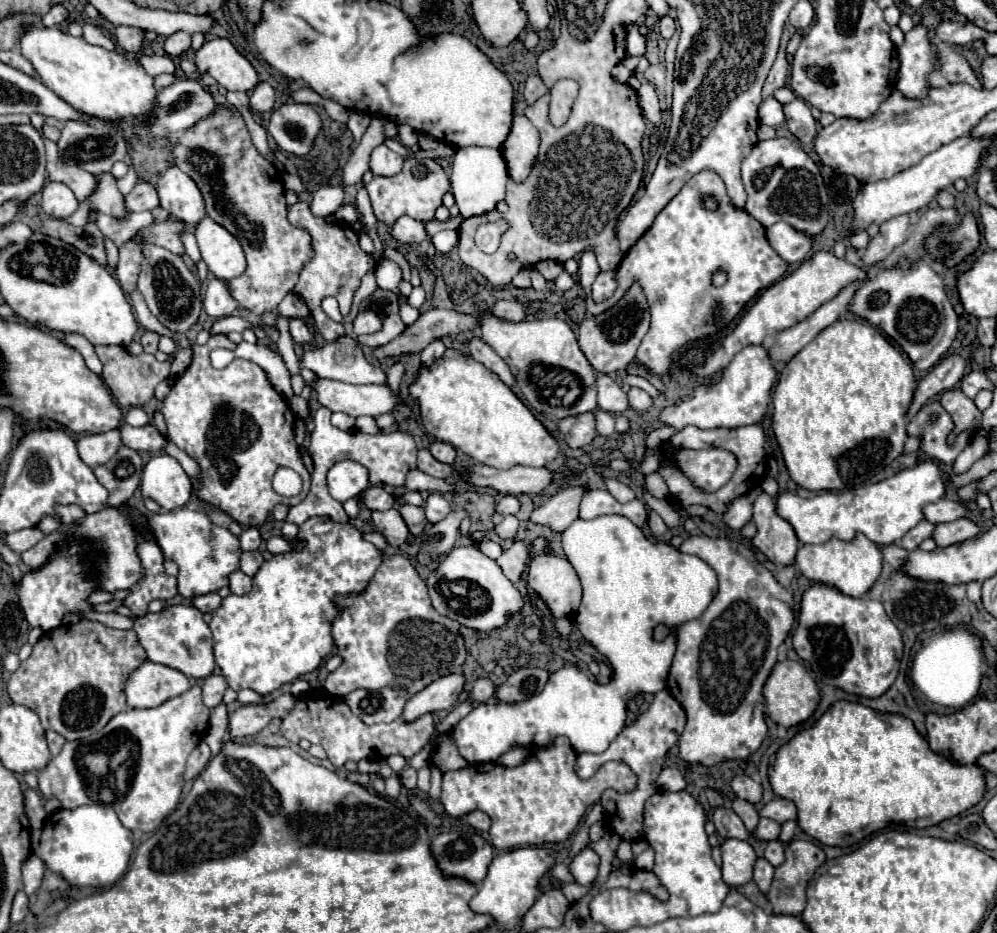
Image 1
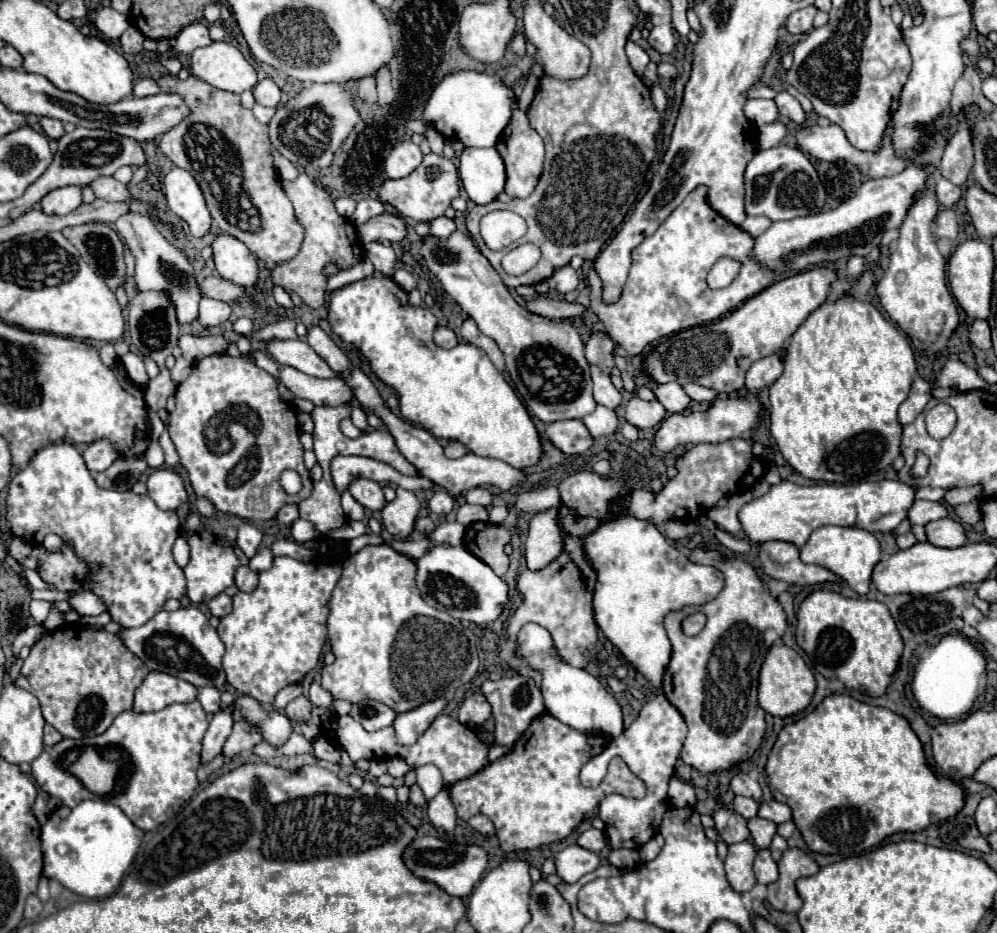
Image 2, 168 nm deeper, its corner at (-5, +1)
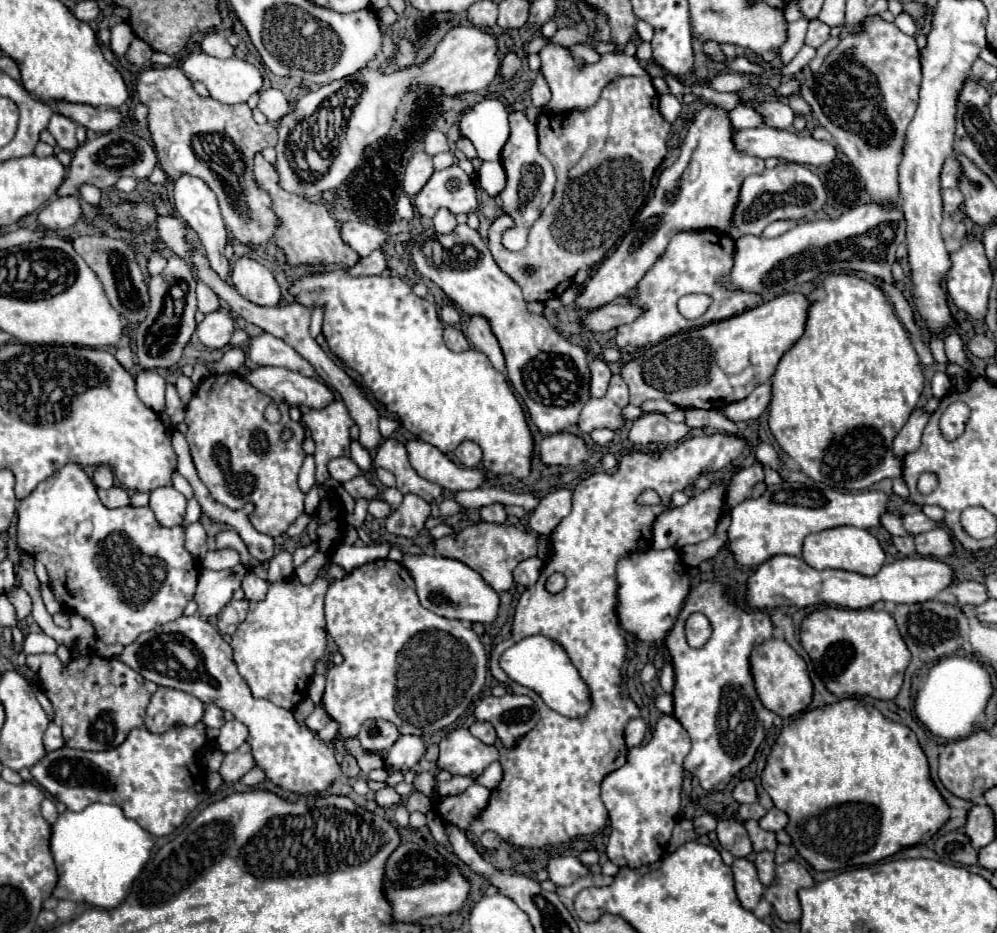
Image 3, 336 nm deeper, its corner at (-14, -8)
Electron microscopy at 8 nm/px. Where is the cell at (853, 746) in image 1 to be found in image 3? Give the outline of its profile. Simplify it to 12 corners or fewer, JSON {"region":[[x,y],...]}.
{"region":[[857,698],[783,726],[761,772],[819,872],[931,840],[915,734]]}

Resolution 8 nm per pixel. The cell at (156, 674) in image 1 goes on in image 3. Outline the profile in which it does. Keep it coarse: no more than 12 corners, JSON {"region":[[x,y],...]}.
{"region":[[159,688],[147,706],[145,728],[163,734],[195,726],[203,702]]}

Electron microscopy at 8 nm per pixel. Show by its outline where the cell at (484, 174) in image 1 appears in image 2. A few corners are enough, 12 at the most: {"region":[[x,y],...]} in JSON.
{"region":[[494,147],[464,149],[458,173],[468,199],[488,205],[504,191]]}

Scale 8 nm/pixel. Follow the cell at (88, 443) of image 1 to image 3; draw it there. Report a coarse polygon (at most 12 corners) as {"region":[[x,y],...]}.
{"region":[[97,466],[93,482],[97,488],[115,484],[113,472],[107,466]]}

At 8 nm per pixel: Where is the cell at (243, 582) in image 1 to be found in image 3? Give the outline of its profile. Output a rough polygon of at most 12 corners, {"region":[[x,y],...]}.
{"region":[[253,572],[243,578],[247,600],[263,600],[269,582],[257,578]]}

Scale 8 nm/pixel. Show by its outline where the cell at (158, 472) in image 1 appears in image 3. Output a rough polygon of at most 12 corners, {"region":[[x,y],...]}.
{"region":[[173,486],[151,492],[149,508],[165,528],[179,526],[187,500]]}

